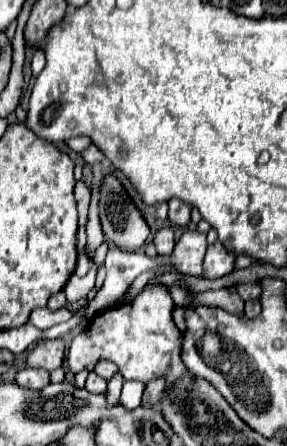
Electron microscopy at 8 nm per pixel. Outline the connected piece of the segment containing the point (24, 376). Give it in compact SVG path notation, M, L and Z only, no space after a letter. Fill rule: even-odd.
M24 368L16 374L16 384L22 388L30 390L40 390L50 384L50 376L46 370L34 370L34 368Z

